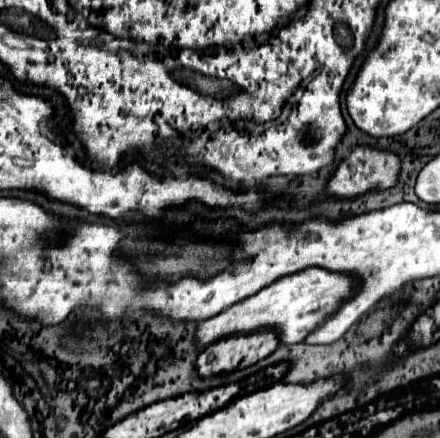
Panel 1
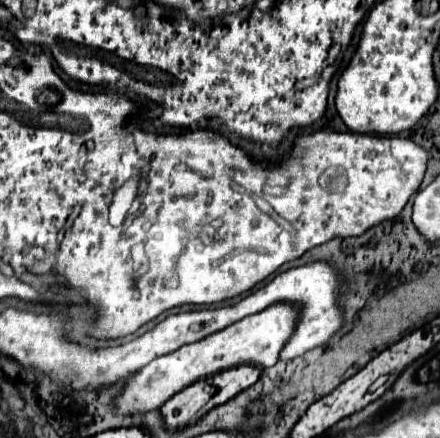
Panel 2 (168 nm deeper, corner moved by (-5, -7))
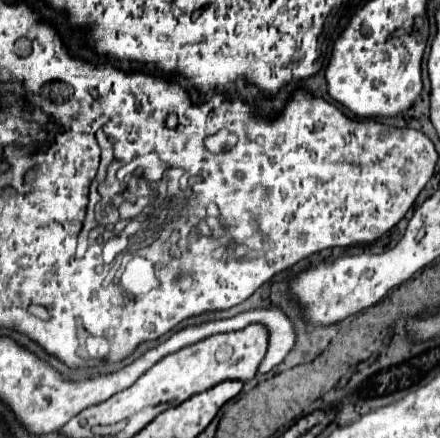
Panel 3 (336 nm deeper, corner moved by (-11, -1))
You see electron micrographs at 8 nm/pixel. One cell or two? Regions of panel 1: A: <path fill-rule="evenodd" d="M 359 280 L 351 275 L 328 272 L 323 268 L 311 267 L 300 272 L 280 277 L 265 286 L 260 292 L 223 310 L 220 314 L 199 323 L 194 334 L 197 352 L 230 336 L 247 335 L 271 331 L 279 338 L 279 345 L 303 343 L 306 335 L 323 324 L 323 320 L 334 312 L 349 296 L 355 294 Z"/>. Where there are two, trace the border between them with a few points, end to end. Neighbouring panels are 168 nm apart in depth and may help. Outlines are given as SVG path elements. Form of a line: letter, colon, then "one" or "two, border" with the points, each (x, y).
A: one

